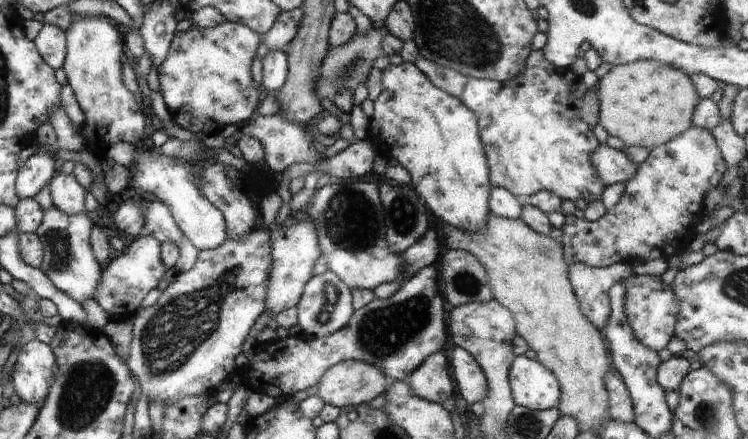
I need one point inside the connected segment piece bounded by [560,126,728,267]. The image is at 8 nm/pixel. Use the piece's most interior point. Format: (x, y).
(656, 217)

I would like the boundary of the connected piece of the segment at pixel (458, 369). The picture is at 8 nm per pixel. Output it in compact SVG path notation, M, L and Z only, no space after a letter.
M452 346L448 349L450 374L458 384L458 390L470 406L486 396L488 383L481 366L463 348Z

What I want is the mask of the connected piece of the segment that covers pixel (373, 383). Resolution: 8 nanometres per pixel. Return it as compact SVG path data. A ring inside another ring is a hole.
M348 359L337 365L331 366L317 384L317 394L325 404L337 407L352 407L362 403L369 403L386 392L386 375L376 365L361 361Z

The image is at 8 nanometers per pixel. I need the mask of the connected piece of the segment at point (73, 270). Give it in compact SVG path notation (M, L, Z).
M50 204L50 208L43 213L43 221L41 225L36 229L36 234L40 239L43 246L43 261L40 265L40 270L52 281L52 284L61 290L64 294L67 294L72 300L78 301L81 305L93 298L97 294L97 289L101 284L102 270L98 266L98 260L94 255L93 250L90 250L90 219L86 213L78 215L68 215L63 213L59 208L56 208Z

